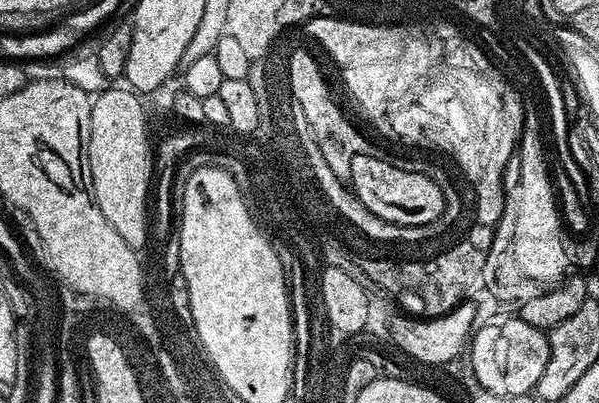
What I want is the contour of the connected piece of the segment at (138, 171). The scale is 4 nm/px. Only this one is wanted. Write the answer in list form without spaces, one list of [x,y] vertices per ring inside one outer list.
[[[106,88],[92,99],[91,106],[91,124],[90,124],[90,144],[89,158],[91,180],[93,181],[95,200],[99,204],[99,212],[103,212],[103,216],[107,216],[107,224],[111,224],[111,228],[115,228],[115,232],[119,232],[119,236],[123,236],[123,240],[132,250],[142,251],[143,246],[150,241],[150,238],[145,235],[146,229],[150,226],[151,219],[151,183],[154,181],[154,155],[155,150],[149,146],[149,122],[145,119],[145,110],[141,107],[141,102],[136,93],[132,89],[124,88],[125,90],[113,90],[114,88]]]

